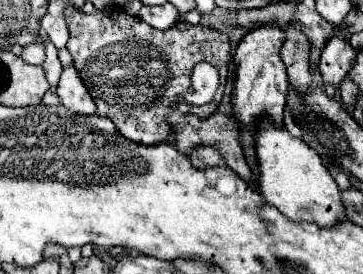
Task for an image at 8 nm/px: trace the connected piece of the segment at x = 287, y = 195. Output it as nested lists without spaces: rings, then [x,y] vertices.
[[[263,120],[255,136],[255,150],[259,162],[259,190],[283,216],[293,222],[313,222],[317,226],[333,226],[347,220],[337,182],[323,166],[319,154],[301,138],[293,138],[285,128],[275,128]]]

